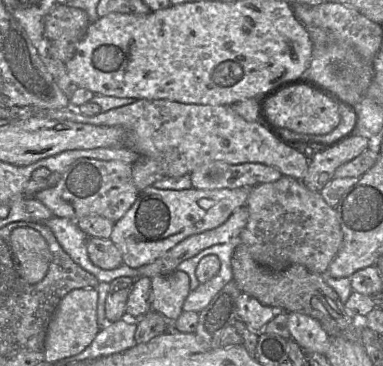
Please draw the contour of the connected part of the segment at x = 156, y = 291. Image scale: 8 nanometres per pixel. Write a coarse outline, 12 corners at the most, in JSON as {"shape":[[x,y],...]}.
{"shape":[[181,270],[151,278],[151,308],[173,323],[190,277]]}

